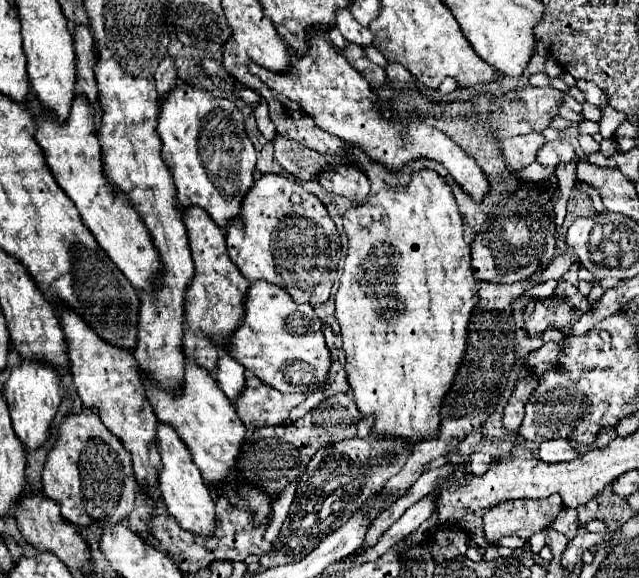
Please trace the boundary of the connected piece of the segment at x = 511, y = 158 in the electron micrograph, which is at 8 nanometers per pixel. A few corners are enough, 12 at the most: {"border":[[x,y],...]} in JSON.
{"border":[[537,132],[501,142],[505,166],[529,166],[543,146]]}

